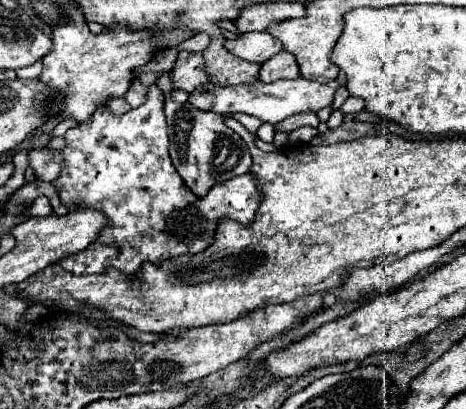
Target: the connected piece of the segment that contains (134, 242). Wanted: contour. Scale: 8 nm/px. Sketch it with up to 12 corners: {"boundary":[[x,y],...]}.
{"boundary":[[164,93],[68,129],[52,181],[108,219],[58,265],[138,275],[254,223],[254,173],[190,193]]}

